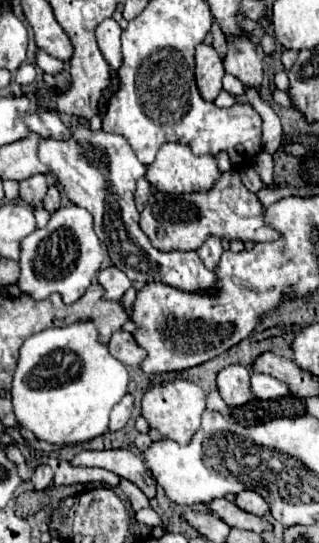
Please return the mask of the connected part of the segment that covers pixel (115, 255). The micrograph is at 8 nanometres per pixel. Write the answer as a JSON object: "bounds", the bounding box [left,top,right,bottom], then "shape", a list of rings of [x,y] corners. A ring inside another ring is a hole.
{"bounds":[38,124,218,294],"shape":[[[84,124],[72,126],[72,138],[58,142],[46,138],[38,150],[40,162],[50,168],[60,180],[70,202],[86,208],[94,216],[94,230],[108,246],[110,258],[132,282],[162,282],[178,290],[196,294],[214,294],[218,290],[218,276],[208,270],[196,252],[162,252],[152,246],[150,238],[138,226],[140,212],[134,204],[136,180],[146,174],[146,166],[136,158],[130,144],[104,130],[92,132]]]}

